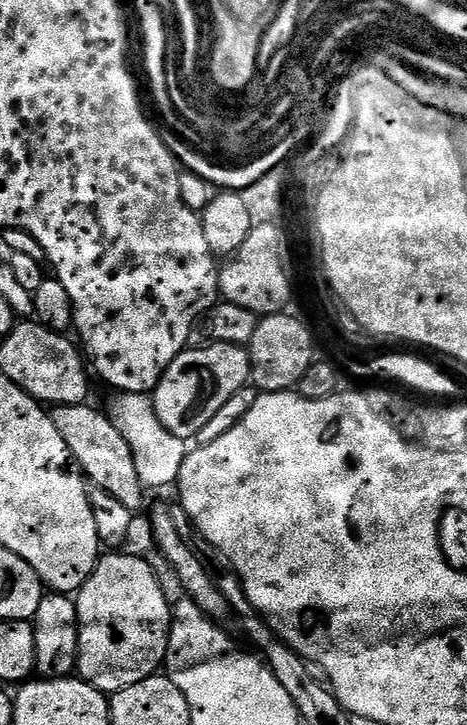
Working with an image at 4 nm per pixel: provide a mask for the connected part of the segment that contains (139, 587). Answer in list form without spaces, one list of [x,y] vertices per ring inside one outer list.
[[[104,556],[97,559],[92,573],[88,575],[85,582],[74,596],[76,606],[76,624],[80,633],[77,631],[74,636],[74,668],[79,679],[85,680],[86,683],[92,684],[98,691],[111,694],[126,690],[126,686],[134,686],[134,682],[142,682],[147,676],[153,675],[161,667],[164,649],[166,647],[166,633],[170,623],[170,600],[164,597],[164,592],[160,589],[160,584],[156,581],[156,576],[152,573],[152,568],[144,560],[139,560],[136,556]]]

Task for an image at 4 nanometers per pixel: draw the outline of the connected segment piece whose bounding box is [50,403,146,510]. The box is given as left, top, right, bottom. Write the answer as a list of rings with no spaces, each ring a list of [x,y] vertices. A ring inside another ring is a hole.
[[[87,403],[53,407],[50,412],[52,424],[62,436],[62,442],[66,442],[75,467],[77,464],[88,475],[87,483],[91,487],[106,490],[106,494],[116,498],[122,506],[138,510],[144,502],[146,489],[140,485],[138,472],[134,470],[130,448],[103,411],[95,412],[88,407]]]

